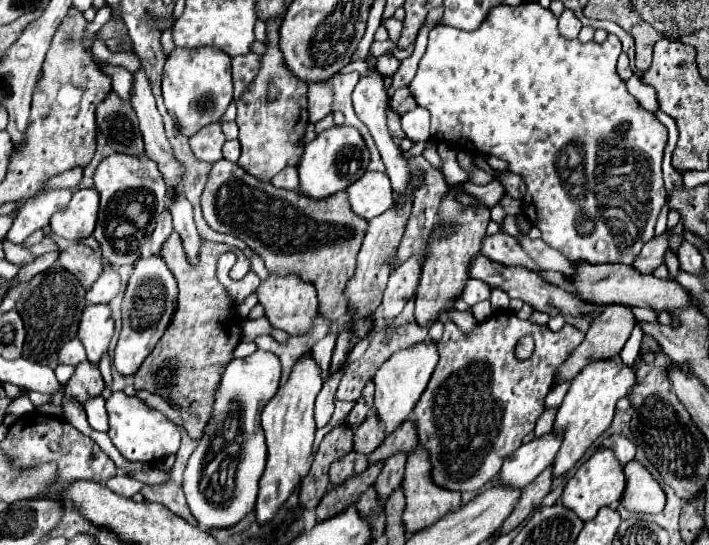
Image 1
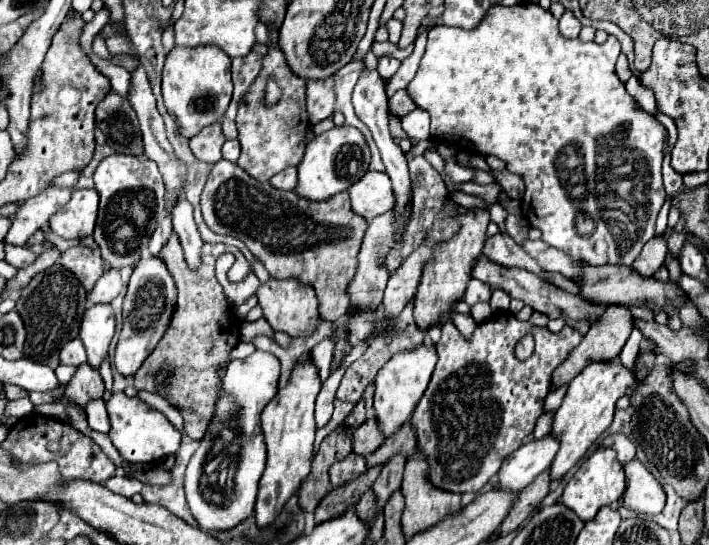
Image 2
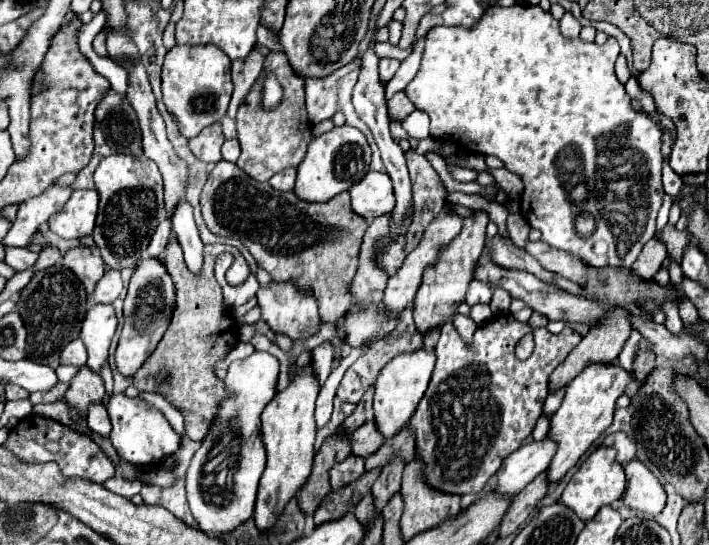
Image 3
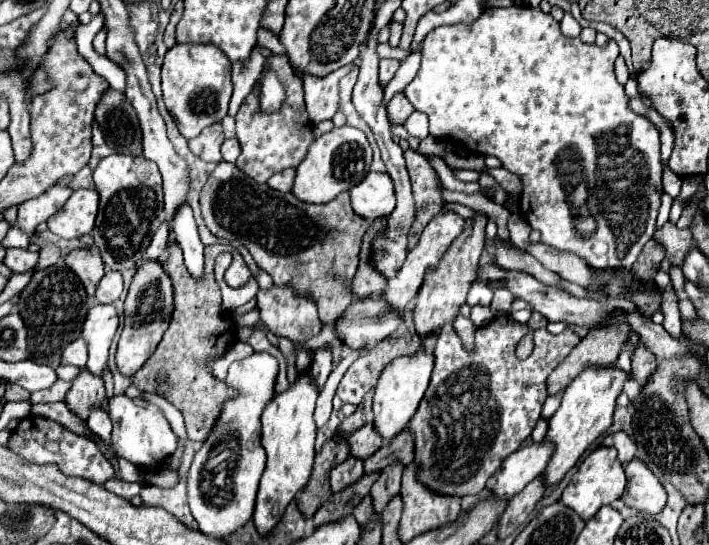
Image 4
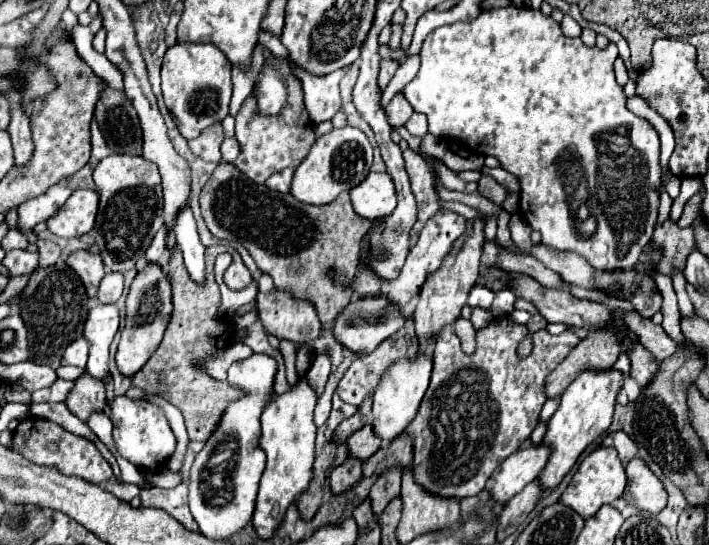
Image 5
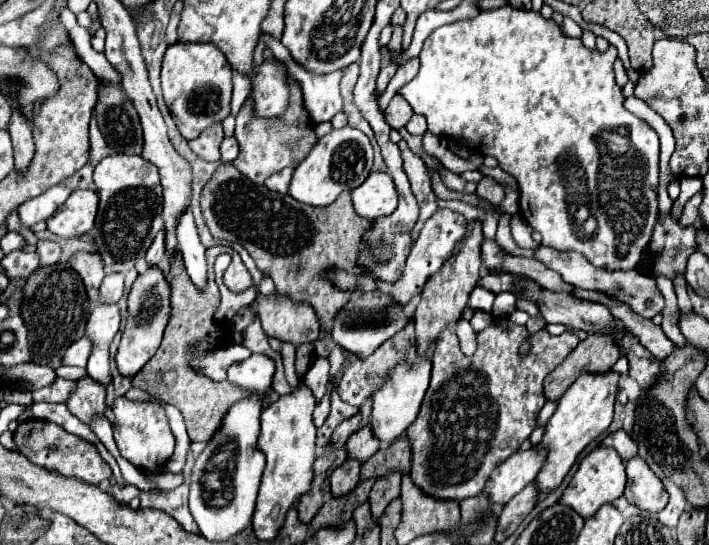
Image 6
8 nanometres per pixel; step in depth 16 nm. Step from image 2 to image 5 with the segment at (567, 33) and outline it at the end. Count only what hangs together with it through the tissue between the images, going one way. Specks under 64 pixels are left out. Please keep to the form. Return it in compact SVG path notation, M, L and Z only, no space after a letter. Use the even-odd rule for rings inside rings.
M564 15L560 24L562 33L570 38L576 38L581 35L582 28L580 25L570 16Z

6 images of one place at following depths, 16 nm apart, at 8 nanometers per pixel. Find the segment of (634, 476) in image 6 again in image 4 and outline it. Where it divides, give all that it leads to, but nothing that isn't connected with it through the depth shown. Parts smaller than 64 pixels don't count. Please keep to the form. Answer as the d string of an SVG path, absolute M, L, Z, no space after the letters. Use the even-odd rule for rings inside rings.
M634 458L626 464L626 492L624 492L624 502L640 512L648 514L658 514L666 506L666 490L660 484L660 480L650 472L650 468Z

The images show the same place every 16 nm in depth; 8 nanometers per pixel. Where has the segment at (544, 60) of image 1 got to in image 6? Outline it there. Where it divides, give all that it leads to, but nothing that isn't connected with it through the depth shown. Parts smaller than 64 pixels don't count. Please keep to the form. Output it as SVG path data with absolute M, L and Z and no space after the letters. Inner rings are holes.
M502 6L496 10L480 12L476 18L470 20L458 20L454 24L440 26L428 40L424 42L424 48L420 52L420 70L418 74L404 84L398 94L412 106L416 114L422 114L428 122L428 130L436 136L454 136L464 138L470 142L470 148L480 154L494 156L498 160L498 166L514 176L518 190L520 190L520 214L524 220L542 234L542 244L550 246L554 250L574 250L584 254L592 264L604 270L634 270L640 262L640 256L644 248L648 246L648 240L652 236L652 224L658 220L658 154L660 154L660 140L658 134L640 118L630 114L624 108L624 96L622 88L614 80L612 64L616 60L616 50L610 46L604 54L598 50L588 50L582 46L582 40L578 38L566 38L554 20L542 18L538 12L524 12L516 10L512 6ZM568 178L584 178L586 184L586 196L588 196L588 208L590 214L598 220L598 230L590 240L580 240L572 226L572 212L568 204Z

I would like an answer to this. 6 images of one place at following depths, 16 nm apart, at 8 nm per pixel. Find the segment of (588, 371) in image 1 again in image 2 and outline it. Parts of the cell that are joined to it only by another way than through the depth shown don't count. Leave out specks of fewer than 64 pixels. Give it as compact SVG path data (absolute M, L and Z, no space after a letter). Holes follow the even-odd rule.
M620 360L608 364L588 364L570 384L562 406L556 410L552 420L550 436L560 442L560 448L550 464L550 480L560 480L590 448L590 444L612 424L614 406L620 396L626 394L626 388L634 382L632 370L626 370Z

